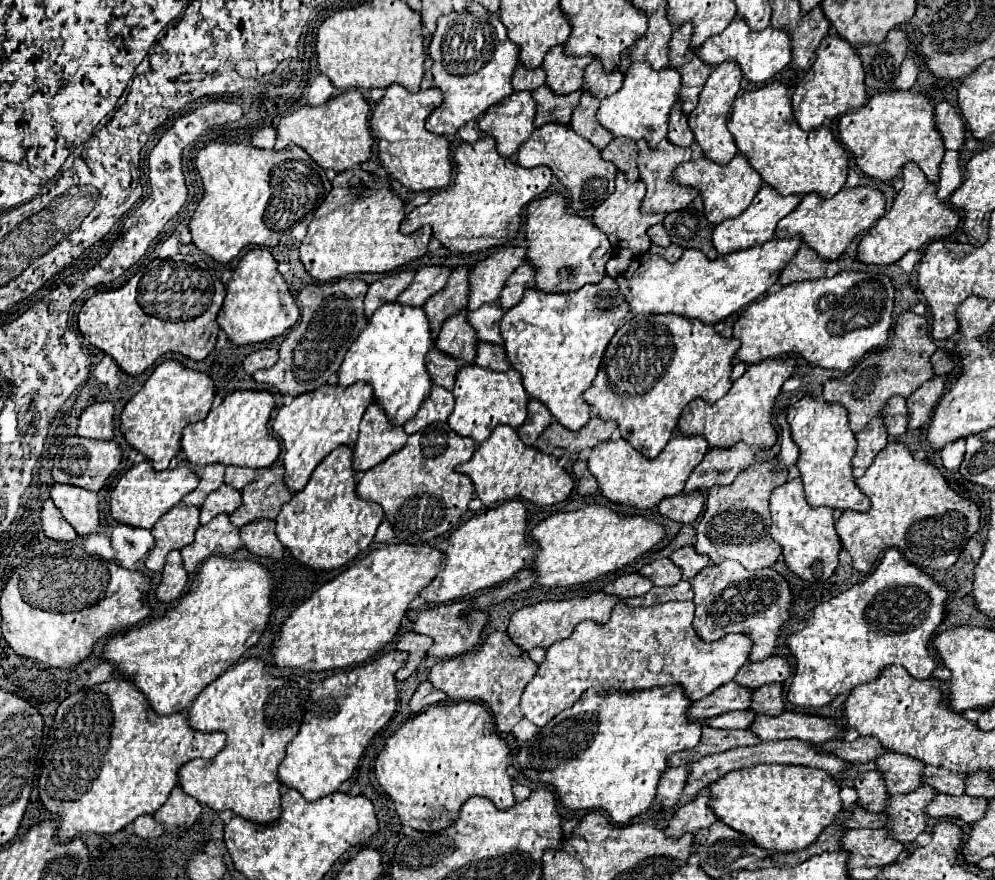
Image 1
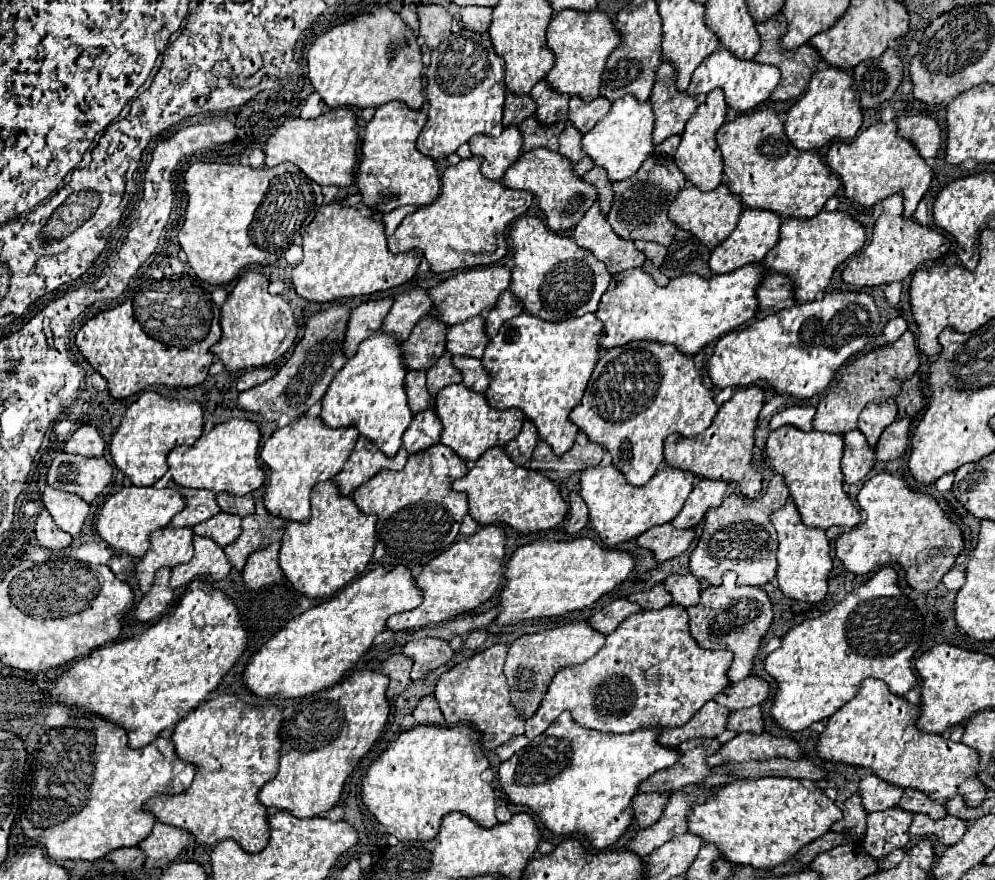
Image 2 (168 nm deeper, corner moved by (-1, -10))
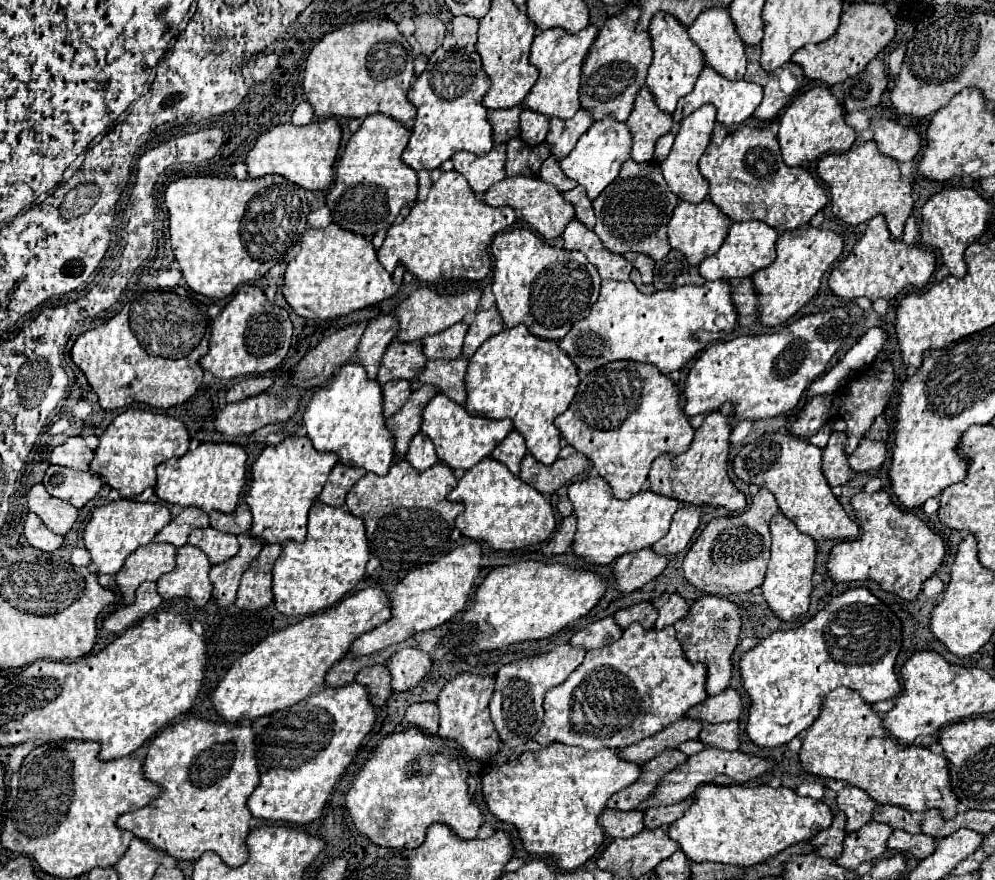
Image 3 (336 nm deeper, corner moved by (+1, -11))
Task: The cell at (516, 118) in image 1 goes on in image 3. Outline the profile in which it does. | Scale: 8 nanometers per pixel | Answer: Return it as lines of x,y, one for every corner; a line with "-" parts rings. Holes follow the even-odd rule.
497,145
485,155
475,155
469,151
459,151
453,155
453,165
459,173
463,173
471,185
471,189
481,195
493,183
505,177
505,147

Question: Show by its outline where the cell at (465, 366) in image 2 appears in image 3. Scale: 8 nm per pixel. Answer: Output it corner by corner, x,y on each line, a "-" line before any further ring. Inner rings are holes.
433,359
427,363
425,371
411,381
411,389
429,383
435,385
441,393
449,395
455,403
465,405
467,389
465,389
465,375
467,375
467,359

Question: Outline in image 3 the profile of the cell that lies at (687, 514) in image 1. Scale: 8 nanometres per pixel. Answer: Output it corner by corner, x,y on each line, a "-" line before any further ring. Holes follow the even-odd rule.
651,547
621,555
613,563
613,571
617,577
619,589
623,593
629,593
629,591
643,587
647,581
657,577
667,567
669,561
671,561
669,555
659,555

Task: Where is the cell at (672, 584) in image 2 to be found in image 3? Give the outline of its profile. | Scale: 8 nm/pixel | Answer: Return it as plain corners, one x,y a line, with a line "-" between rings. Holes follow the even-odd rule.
679,593
661,595
661,597
653,599
653,605
655,605
655,609
659,609
659,617
655,621
655,627
659,627
659,629
673,625
677,619
683,619
689,613
689,603

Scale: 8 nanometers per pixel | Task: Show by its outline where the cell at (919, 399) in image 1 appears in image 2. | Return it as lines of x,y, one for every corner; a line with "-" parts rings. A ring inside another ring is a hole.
903,418
887,426
875,446
875,460
889,462
899,458
909,444
909,428
911,428
911,418

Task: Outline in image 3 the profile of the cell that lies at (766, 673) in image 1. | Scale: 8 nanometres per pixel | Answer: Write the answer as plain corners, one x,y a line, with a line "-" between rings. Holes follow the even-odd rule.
725,689
719,695
707,697
703,703
691,707
685,717
701,719
707,723
723,723
723,721
733,721
739,719
743,713
743,701
741,695
735,689

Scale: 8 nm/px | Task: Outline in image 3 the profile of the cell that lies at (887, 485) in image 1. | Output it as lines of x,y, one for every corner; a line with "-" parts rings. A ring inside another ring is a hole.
861,491
851,503
861,531
857,539
839,541
831,549
829,575
839,583
873,579
885,591
903,599
915,599
921,593
921,585
943,565
947,555
945,541
921,517
903,511
887,491

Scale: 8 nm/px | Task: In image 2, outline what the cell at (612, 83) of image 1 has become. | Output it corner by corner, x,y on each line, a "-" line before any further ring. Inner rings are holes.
573,96
569,102
569,110
567,110
567,120
581,132
587,134
591,130
591,126
595,126
611,108
611,102
605,98
595,98
591,102
583,102
581,98

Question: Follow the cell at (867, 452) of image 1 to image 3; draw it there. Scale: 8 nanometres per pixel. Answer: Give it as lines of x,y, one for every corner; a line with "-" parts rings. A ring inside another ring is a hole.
831,433
827,447
823,449
823,473
831,487
845,485
853,473
849,467
849,455
845,453
847,433

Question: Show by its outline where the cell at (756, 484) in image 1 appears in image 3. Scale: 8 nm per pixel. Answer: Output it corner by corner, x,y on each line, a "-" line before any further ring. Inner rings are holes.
761,487
753,497
753,507
735,515
715,517
713,521
709,521
707,527
701,531
699,539
685,555
683,573
687,581
699,591
711,595
731,595
761,587
771,547
769,521
777,509
779,507
775,495
767,487

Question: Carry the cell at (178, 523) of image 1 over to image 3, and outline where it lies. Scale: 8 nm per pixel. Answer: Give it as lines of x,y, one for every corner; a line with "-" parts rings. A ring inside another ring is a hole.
147,543
129,555
123,569
117,573
117,585
125,603
135,601
135,591
143,581
157,581
163,573
175,567
177,547
171,543

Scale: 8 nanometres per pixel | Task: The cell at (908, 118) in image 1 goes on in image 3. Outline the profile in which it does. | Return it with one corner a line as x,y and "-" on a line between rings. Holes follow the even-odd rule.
873,139
855,145
845,153
821,157
817,163
817,173
829,185
831,209
839,219
849,225
859,225
881,213
887,219
891,235
901,237
905,221
913,209
913,183
907,179
903,181
899,163
883,155

